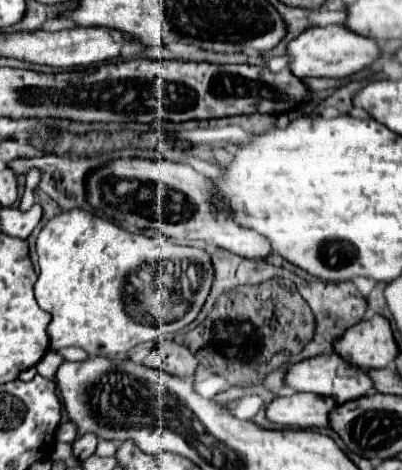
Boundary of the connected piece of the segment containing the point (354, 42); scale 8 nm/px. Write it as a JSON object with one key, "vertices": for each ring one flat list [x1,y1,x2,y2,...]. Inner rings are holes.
{"vertices":[[327,25,327,27,311,27,303,31,297,39,289,43,287,53,293,57,291,71,297,77,349,77,353,73,363,71,373,61,379,59,381,49,375,39,361,37,355,31,349,31,345,25]]}

